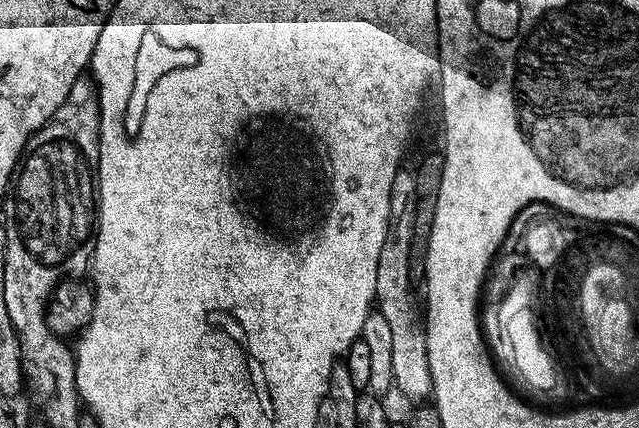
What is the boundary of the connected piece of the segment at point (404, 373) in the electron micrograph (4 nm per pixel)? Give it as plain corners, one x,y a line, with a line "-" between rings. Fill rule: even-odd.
401,169
393,177
391,196
391,224
381,249
381,261
377,261
377,289
375,307
379,310
392,332
393,375
396,390
413,403
422,402
432,394
432,375
428,363
428,345
426,326
420,312
413,310
415,299
411,296
411,234
415,224
415,177
410,170

